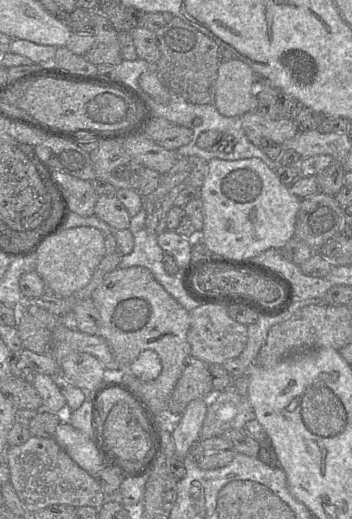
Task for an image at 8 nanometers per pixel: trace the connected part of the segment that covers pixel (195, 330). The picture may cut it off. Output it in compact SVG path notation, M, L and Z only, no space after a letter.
M200 304L189 312L190 327L188 343L191 356L209 365L222 365L225 361L238 358L246 346L247 326L232 319L222 306Z

